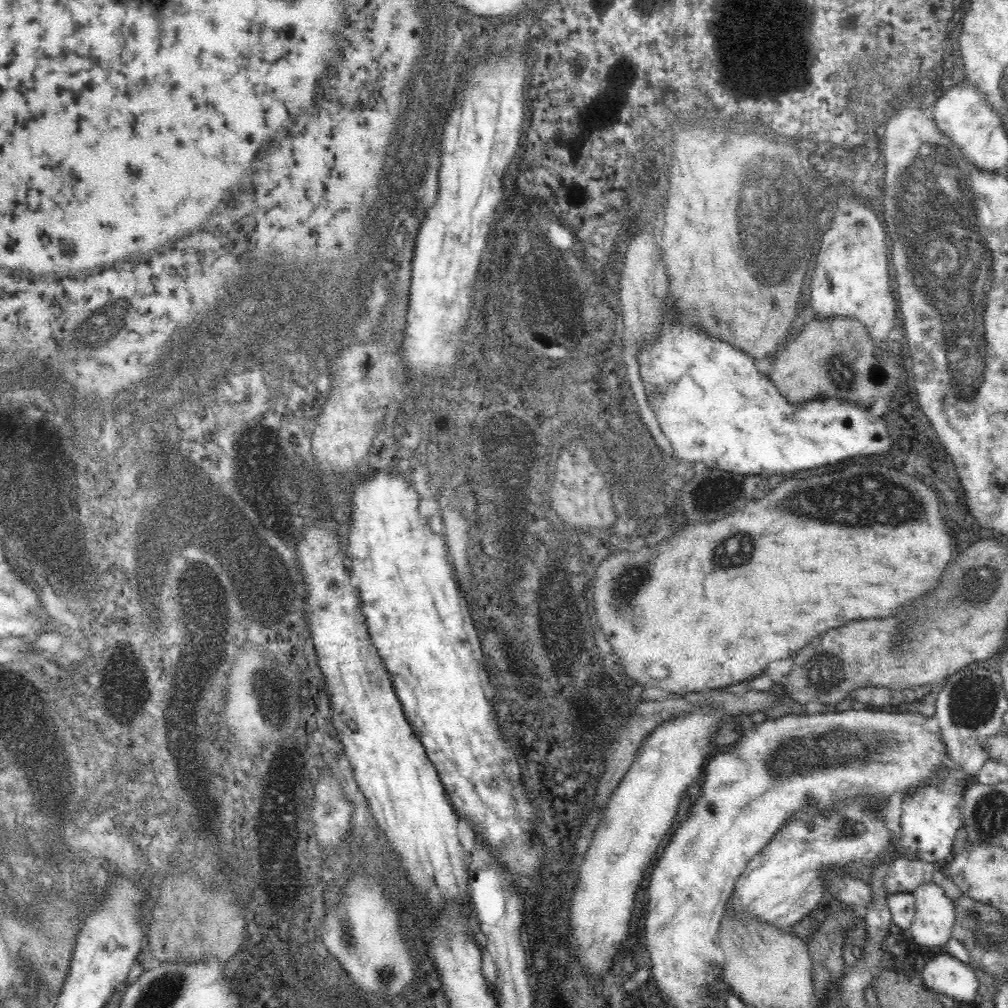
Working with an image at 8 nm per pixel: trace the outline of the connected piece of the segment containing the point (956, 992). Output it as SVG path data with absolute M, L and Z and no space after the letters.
M947 952L928 960L921 976L925 987L940 998L977 1001L979 980L975 968Z

